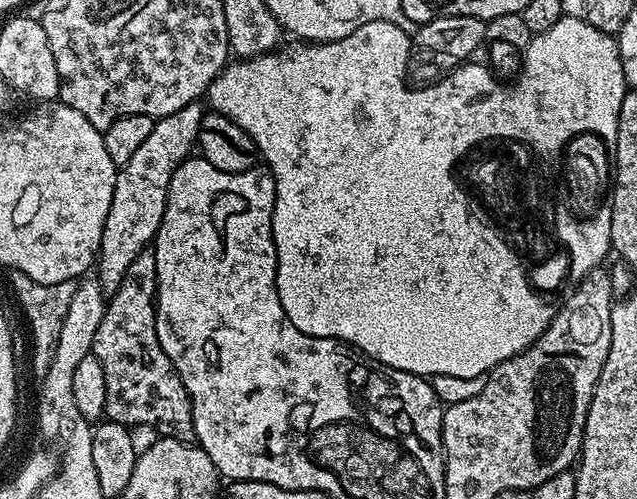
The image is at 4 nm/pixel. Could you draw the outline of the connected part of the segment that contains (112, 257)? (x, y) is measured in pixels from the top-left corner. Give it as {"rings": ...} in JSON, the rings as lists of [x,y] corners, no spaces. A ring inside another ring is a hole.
{"rings":[[[194,101],[191,105],[183,105],[183,109],[156,120],[151,134],[143,140],[143,145],[139,145],[139,150],[132,155],[131,161],[127,161],[127,165],[123,165],[118,170],[115,193],[111,197],[111,209],[107,209],[107,221],[103,225],[101,247],[97,250],[95,263],[95,275],[106,296],[113,295],[115,289],[119,289],[123,281],[123,273],[127,273],[131,261],[135,261],[135,257],[139,257],[139,253],[143,253],[157,235],[159,225],[163,221],[163,209],[167,209],[167,189],[171,185],[171,177],[175,169],[179,169],[182,161],[194,154],[197,147],[201,118],[207,114],[206,108],[204,106],[201,108],[201,105],[200,102]]]}

